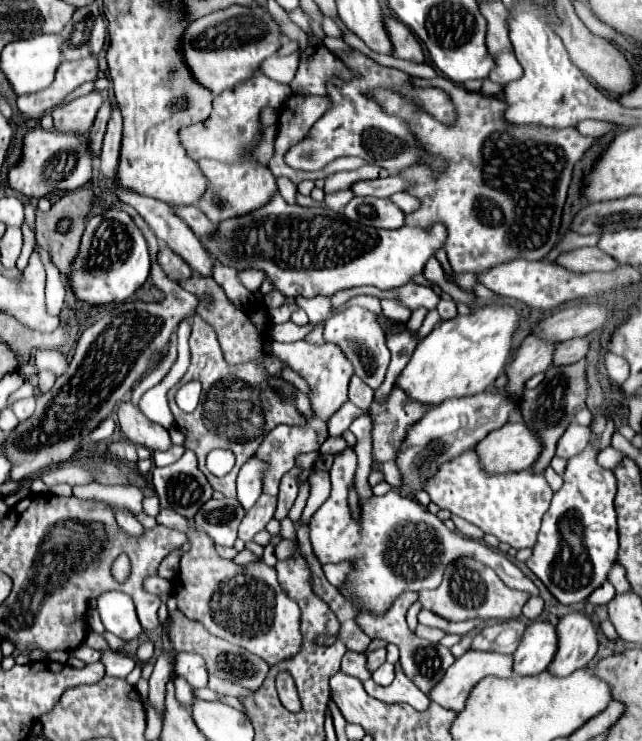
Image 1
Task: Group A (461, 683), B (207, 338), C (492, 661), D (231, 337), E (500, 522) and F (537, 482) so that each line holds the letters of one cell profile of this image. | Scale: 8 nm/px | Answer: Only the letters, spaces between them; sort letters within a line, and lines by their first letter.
A C
B
D
E F

